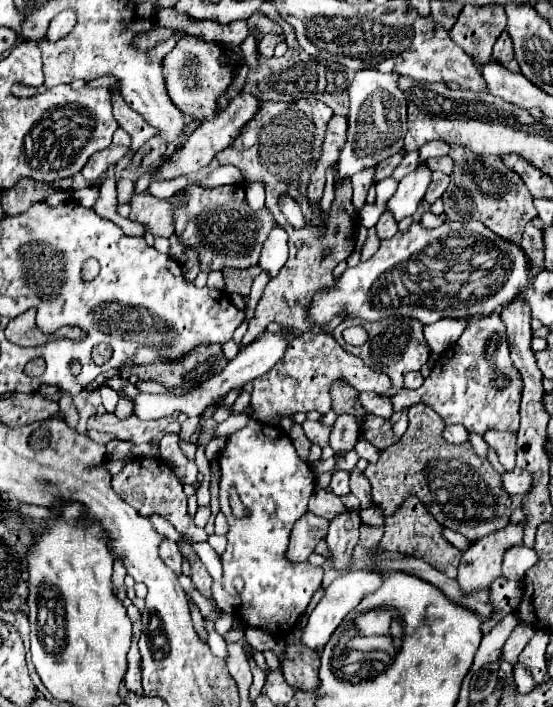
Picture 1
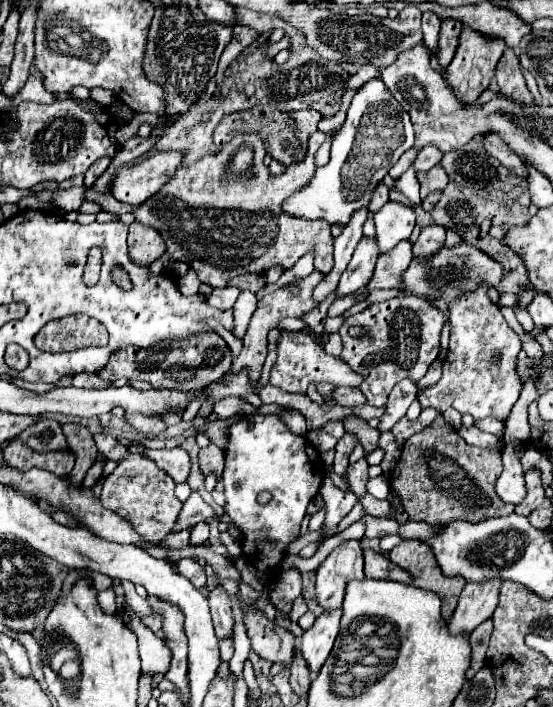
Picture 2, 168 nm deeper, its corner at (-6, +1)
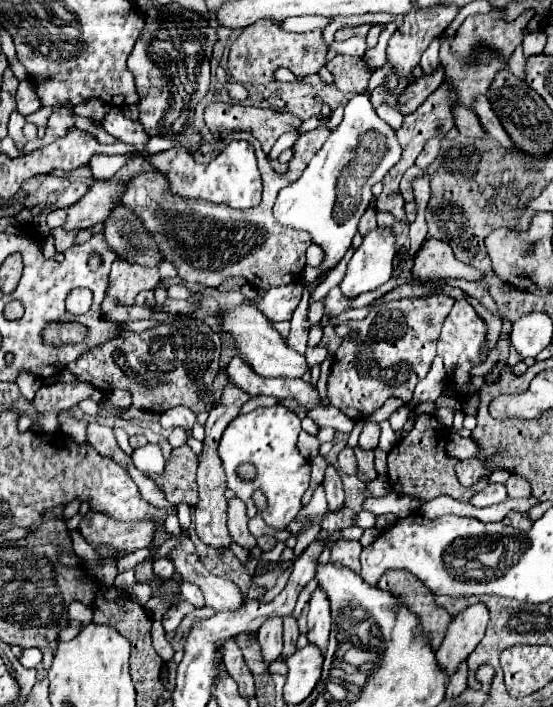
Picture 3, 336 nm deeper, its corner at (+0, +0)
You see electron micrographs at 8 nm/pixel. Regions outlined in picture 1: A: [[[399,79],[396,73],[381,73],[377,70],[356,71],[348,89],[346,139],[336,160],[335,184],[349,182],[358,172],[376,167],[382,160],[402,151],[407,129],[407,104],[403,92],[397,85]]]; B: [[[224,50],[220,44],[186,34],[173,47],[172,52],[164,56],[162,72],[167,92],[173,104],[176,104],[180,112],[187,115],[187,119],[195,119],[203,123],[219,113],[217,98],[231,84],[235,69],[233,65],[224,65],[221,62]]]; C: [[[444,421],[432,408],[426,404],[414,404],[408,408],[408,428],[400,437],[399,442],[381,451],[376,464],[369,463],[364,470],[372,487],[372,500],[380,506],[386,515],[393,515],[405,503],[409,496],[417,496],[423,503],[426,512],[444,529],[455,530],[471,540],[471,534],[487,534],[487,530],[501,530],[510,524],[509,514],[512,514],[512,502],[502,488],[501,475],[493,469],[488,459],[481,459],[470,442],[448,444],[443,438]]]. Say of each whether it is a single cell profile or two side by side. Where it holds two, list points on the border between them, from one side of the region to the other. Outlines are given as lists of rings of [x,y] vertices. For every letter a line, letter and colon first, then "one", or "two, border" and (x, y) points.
A: one
B: one
C: one

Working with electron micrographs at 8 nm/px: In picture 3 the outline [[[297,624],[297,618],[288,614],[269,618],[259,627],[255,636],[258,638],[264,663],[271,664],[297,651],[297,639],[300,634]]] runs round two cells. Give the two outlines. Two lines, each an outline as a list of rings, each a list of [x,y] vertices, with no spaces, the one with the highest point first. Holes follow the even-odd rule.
[[[291,614],[282,617],[283,634],[282,640],[284,643],[282,657],[286,658],[297,651],[297,639],[299,638],[299,629],[297,618],[293,618]]]
[[[282,617],[269,618],[255,633],[261,648],[262,660],[267,665],[275,662],[275,660],[283,659],[282,651],[284,643],[282,634]]]

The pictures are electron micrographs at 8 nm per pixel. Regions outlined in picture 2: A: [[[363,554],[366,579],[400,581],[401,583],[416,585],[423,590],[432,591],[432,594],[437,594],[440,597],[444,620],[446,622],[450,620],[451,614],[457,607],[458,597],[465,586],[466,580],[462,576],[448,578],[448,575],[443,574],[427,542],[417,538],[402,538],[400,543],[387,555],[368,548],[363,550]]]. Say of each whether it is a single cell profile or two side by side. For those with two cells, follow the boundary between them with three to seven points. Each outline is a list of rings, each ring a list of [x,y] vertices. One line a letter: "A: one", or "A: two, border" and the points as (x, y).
A: two, border (387, 555), (392, 562), (400, 566), (412, 578), (412, 583)

